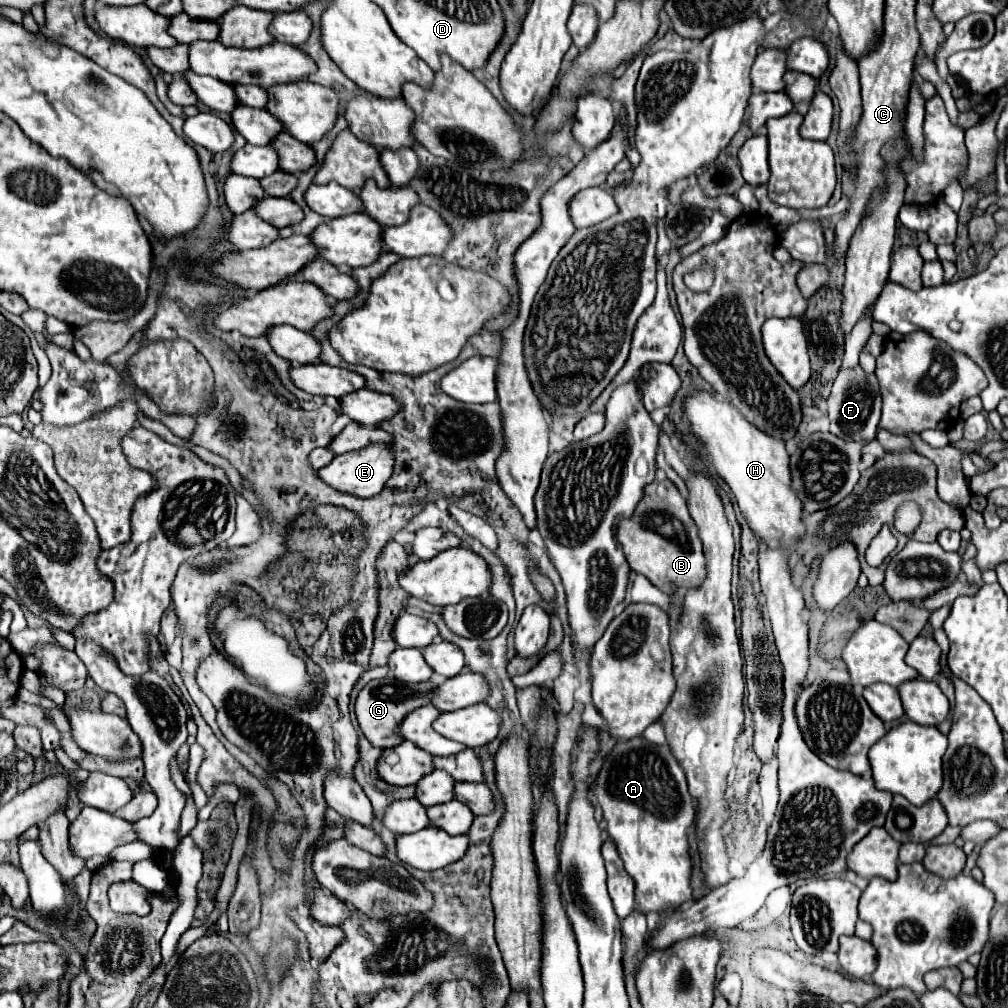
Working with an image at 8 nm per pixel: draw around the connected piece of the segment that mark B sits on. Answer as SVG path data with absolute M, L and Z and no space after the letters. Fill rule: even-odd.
M652 481L644 489L644 497L638 503L630 519L622 519L618 525L618 541L630 567L648 577L664 593L674 593L686 587L696 587L704 579L704 555L702 543L694 521L686 509L686 501L678 493L672 481L658 483Z

